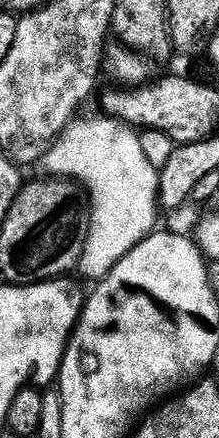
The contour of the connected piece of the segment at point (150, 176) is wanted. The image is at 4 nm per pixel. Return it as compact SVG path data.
M108 115L100 116L94 121L78 120L70 125L43 158L46 174L54 178L70 178L88 189L93 209L93 222L89 241L85 251L80 254L79 261L81 261L82 271L89 277L97 277L96 279L108 277L109 270L116 267L140 241L154 232L156 225L153 224L157 221L161 187L159 170L143 153L140 136L130 126Z

